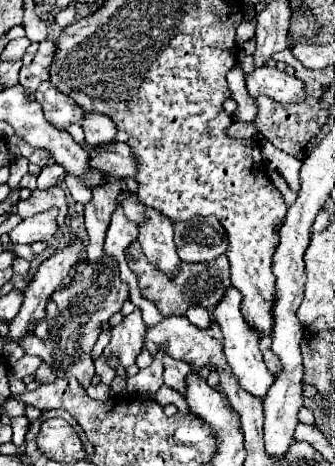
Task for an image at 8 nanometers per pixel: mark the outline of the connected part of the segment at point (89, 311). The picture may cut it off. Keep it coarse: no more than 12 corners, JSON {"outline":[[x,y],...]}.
{"outline":[[104,254],[80,262],[54,292],[48,338],[22,338],[58,378],[88,388],[98,328],[120,312],[128,284]]}

